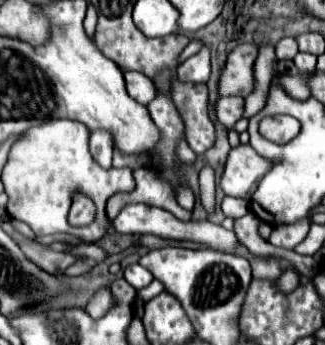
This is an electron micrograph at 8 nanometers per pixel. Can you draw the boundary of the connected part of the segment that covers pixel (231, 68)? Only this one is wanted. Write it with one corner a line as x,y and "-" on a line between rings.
241,44
237,46
225,64
219,80
221,96
247,96
253,90
253,62
257,58
257,46

